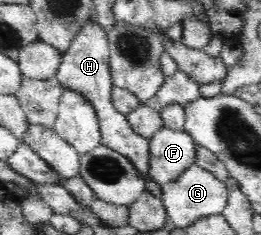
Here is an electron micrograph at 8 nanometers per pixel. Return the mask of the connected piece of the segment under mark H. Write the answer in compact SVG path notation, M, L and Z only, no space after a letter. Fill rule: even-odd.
M93 20L82 26L82 31L74 38L70 48L62 55L55 77L64 89L80 94L96 111L100 124L101 144L110 147L115 152L120 152L129 158L146 179L146 189L160 197L161 187L148 177L150 162L150 140L139 136L130 125L129 118L116 109L113 104L114 79L110 70L110 47L107 32L102 30Z

